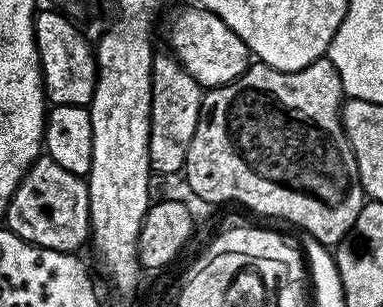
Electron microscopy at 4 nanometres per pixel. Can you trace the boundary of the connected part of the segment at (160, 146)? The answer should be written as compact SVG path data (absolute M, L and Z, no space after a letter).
M156 52L151 76L151 126L149 127L149 163L156 174L184 172L189 143L197 131L197 119L203 102L204 86L199 85L181 67L170 52Z

